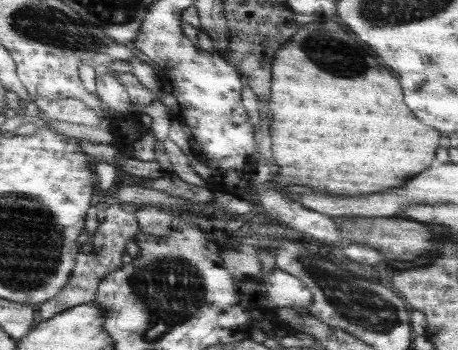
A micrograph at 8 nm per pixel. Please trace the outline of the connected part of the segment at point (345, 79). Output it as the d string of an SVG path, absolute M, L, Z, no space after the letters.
M303 24L273 54L270 70L271 156L279 166L279 172L272 177L273 186L298 184L317 190L317 193L357 196L397 188L405 184L405 172L409 180L431 164L437 150L439 132L427 128L409 114L401 100L397 80L375 60L365 44L359 44L353 34L343 32L339 24Z

